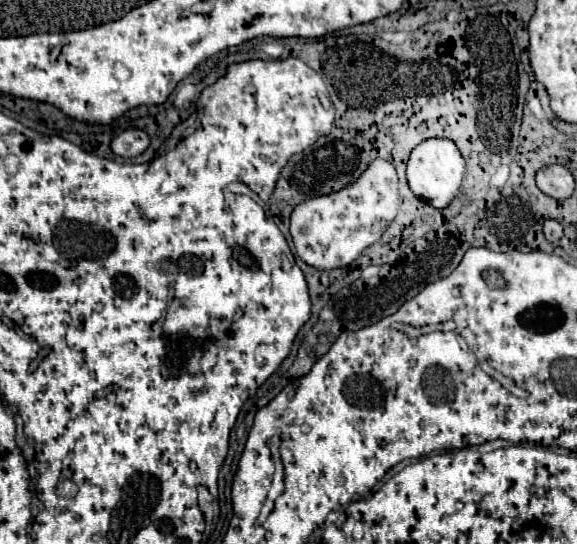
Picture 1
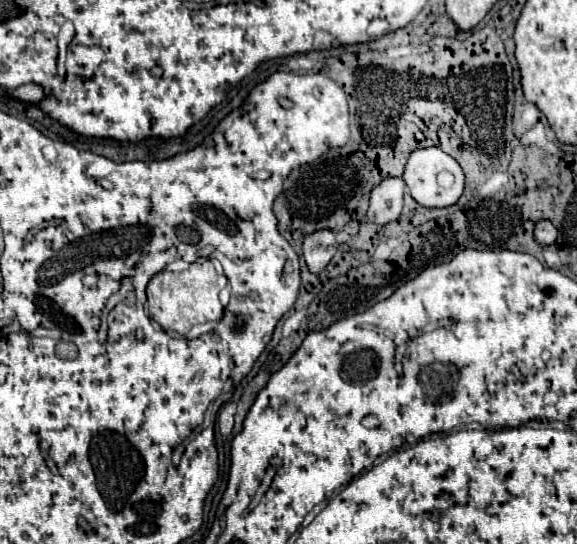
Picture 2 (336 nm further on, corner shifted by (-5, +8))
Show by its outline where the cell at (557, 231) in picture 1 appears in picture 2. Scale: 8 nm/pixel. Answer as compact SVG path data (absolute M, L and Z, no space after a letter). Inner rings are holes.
M540 220L534 228L534 238L540 246L550 246L556 242L556 228L548 220Z

